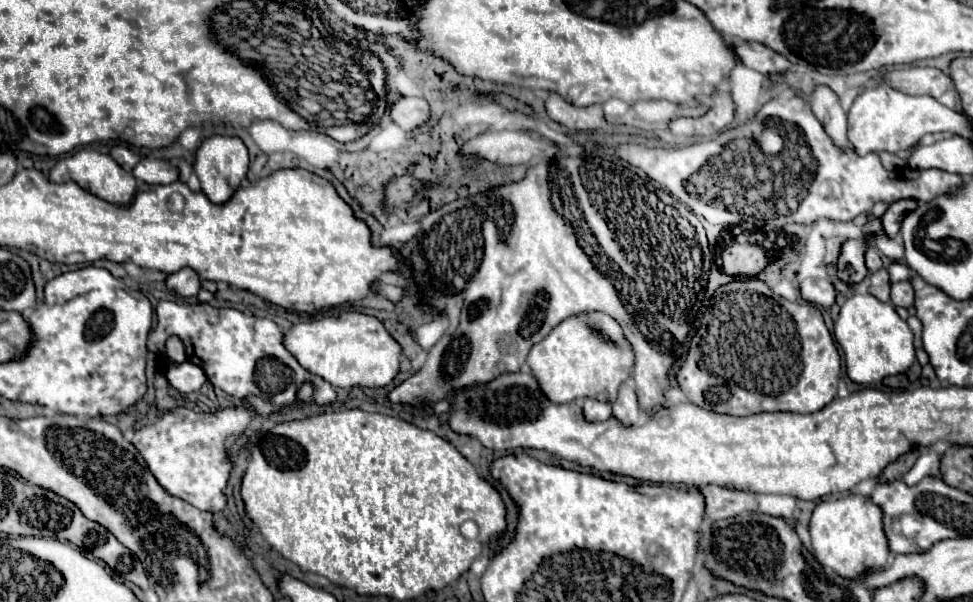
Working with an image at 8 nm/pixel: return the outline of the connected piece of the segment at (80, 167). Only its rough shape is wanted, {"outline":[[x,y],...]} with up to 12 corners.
{"outline":[[79,150],[61,158],[51,182],[129,204],[137,182],[109,154]]}

